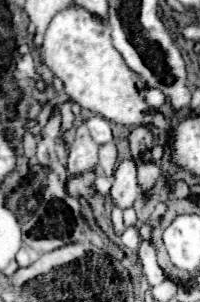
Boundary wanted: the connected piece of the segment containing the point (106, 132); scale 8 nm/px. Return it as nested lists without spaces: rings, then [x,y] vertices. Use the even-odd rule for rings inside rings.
[[[98,115],[90,117],[90,119],[86,121],[86,127],[88,127],[88,131],[90,131],[90,137],[92,137],[98,145],[104,145],[104,143],[110,143],[110,141],[112,141],[112,127],[110,127],[110,123],[108,123],[104,117],[98,117]]]

